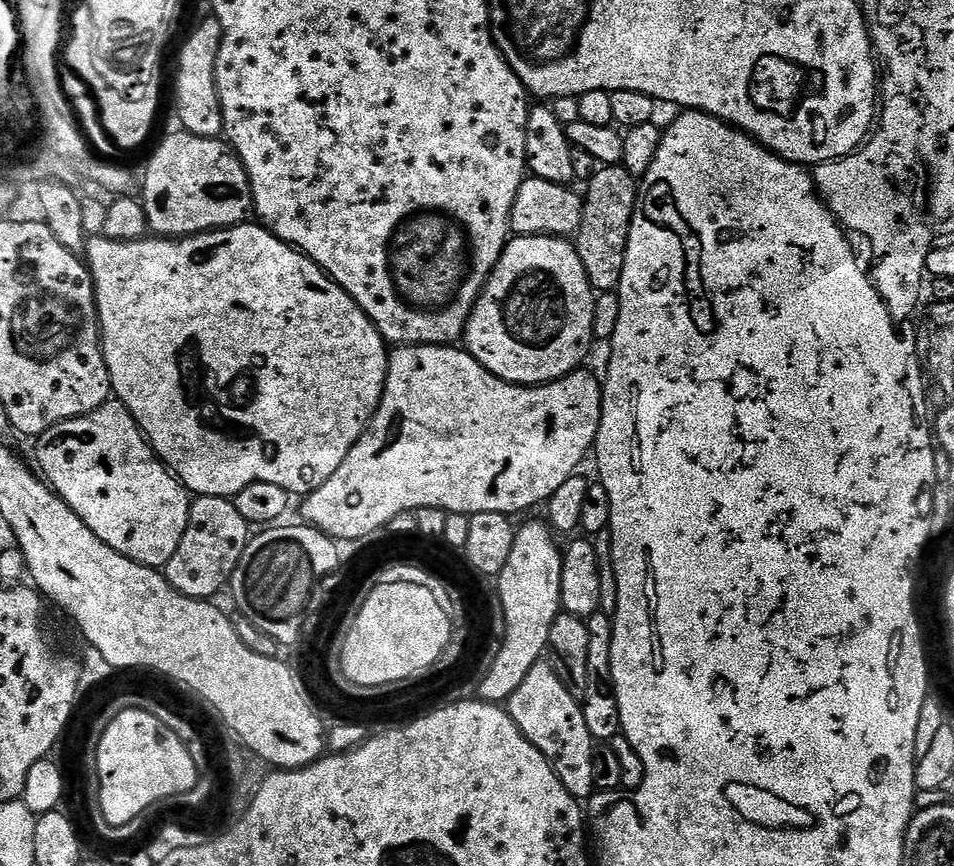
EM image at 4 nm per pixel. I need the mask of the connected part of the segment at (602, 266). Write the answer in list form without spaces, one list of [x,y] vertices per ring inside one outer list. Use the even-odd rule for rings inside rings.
[[[620,164],[597,167],[592,179],[583,189],[584,209],[580,229],[574,234],[578,258],[586,270],[586,278],[597,293],[616,292],[622,278],[622,266],[626,262],[626,242],[630,234],[630,222],[636,205],[638,180]]]

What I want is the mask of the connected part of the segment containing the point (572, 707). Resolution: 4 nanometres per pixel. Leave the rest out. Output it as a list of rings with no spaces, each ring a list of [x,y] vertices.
[[[551,663],[534,665],[522,686],[518,686],[518,690],[514,690],[512,697],[506,701],[506,711],[524,737],[544,755],[546,762],[550,762],[554,774],[558,774],[568,793],[581,802],[591,800],[597,791],[592,761],[594,741],[590,730],[586,730],[581,701],[574,699],[570,690],[562,686],[562,678],[558,678]]]

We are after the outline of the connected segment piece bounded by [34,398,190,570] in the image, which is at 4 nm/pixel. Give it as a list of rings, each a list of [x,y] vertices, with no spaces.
[[[113,398],[90,414],[46,430],[34,445],[34,460],[40,463],[43,479],[68,503],[70,510],[74,510],[74,514],[78,514],[78,518],[110,546],[110,550],[118,550],[118,554],[157,570],[163,569],[170,558],[174,558],[174,550],[178,550],[178,542],[182,542],[182,534],[186,534],[190,493],[152,451],[152,445],[124,404]]]

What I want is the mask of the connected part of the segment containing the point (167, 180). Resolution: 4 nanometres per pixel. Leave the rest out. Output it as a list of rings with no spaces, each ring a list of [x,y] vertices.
[[[176,130],[173,136],[166,137],[149,158],[144,180],[142,176],[142,203],[149,229],[160,238],[196,236],[200,232],[232,228],[236,224],[245,223],[253,211],[252,187],[240,157],[223,139],[202,138],[183,130]]]

